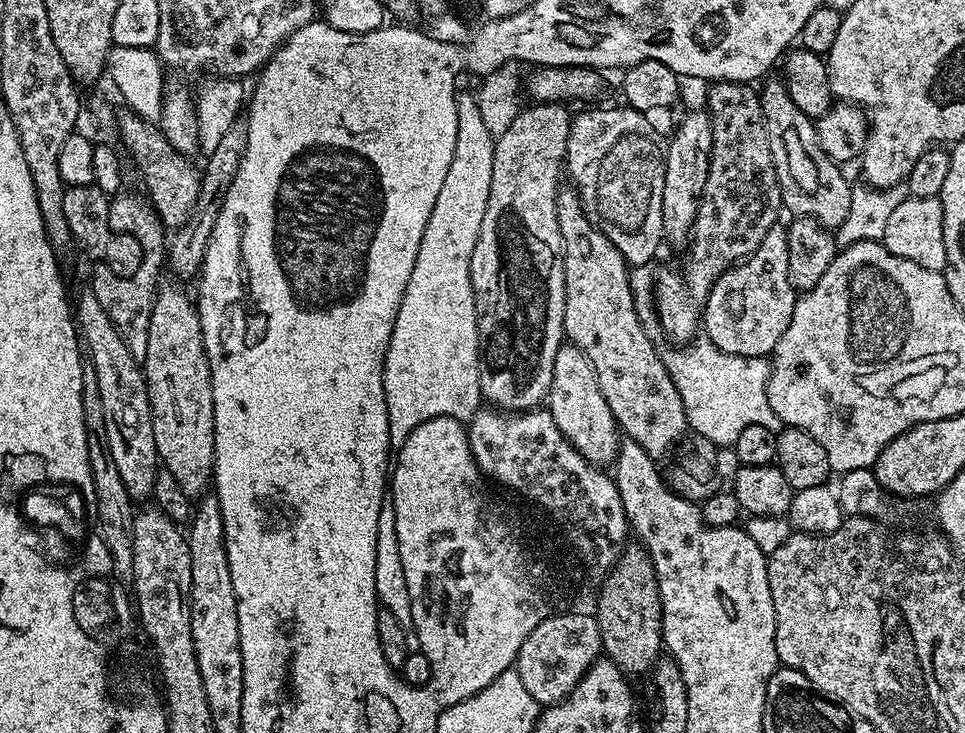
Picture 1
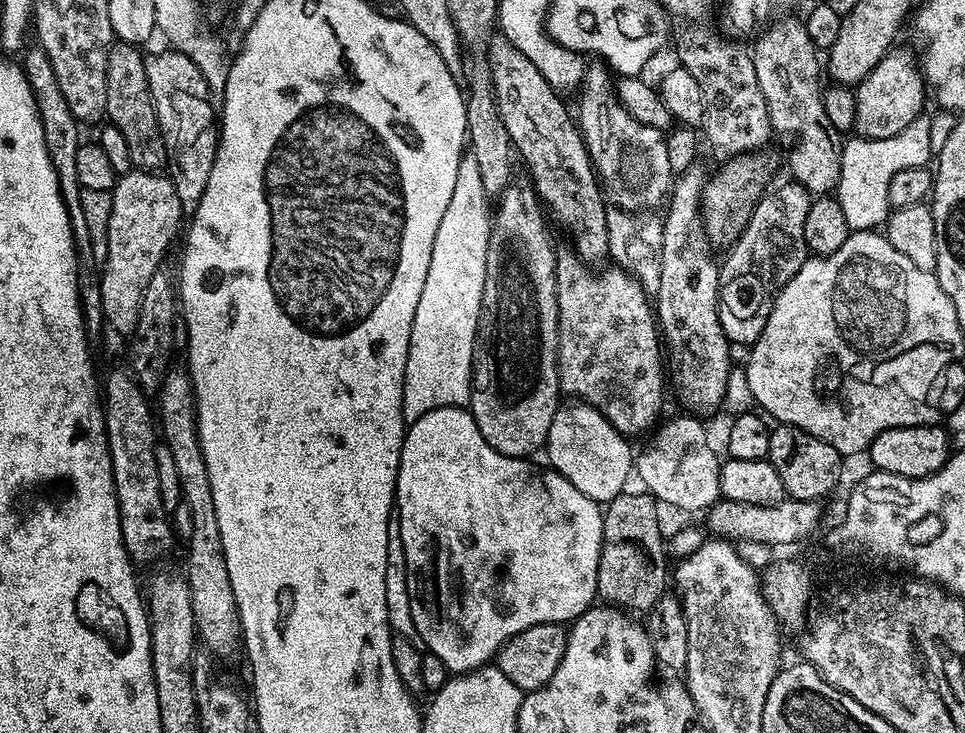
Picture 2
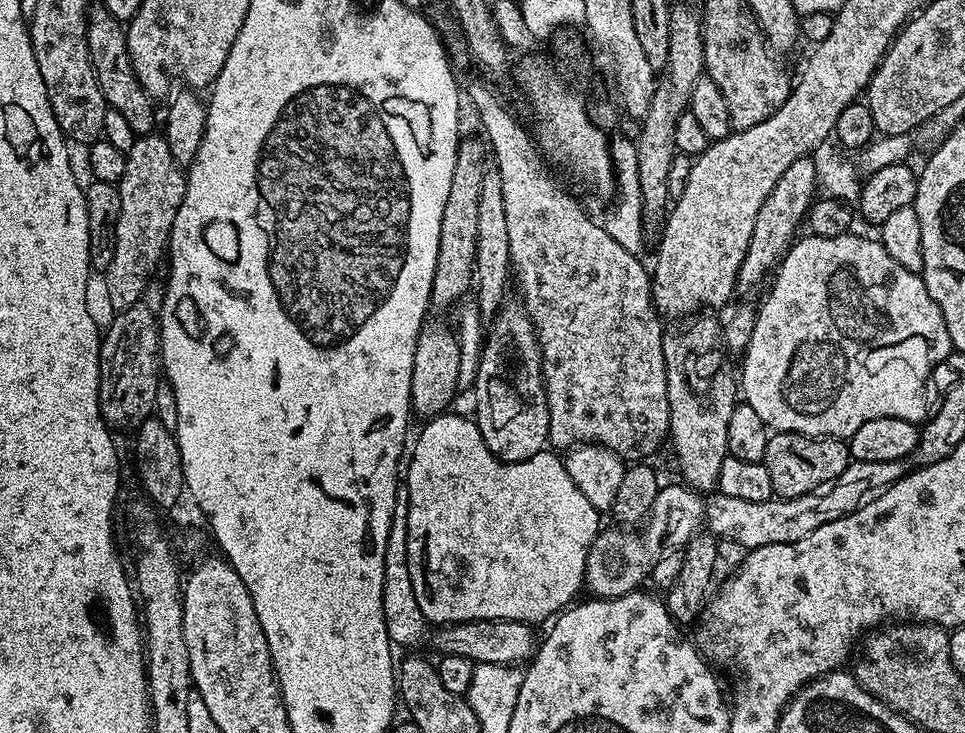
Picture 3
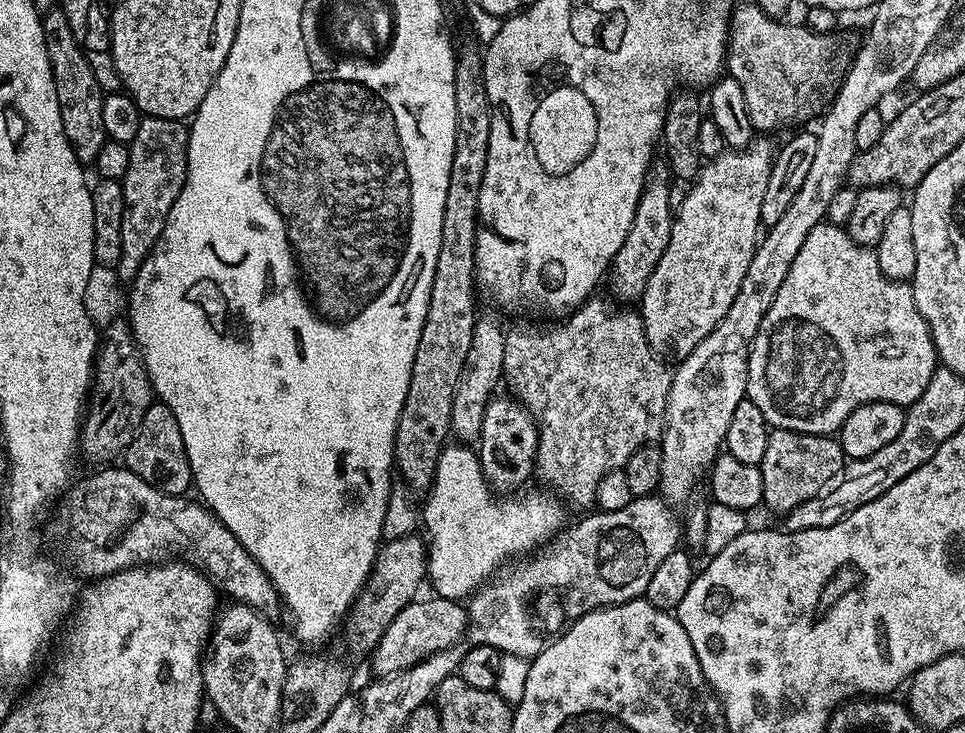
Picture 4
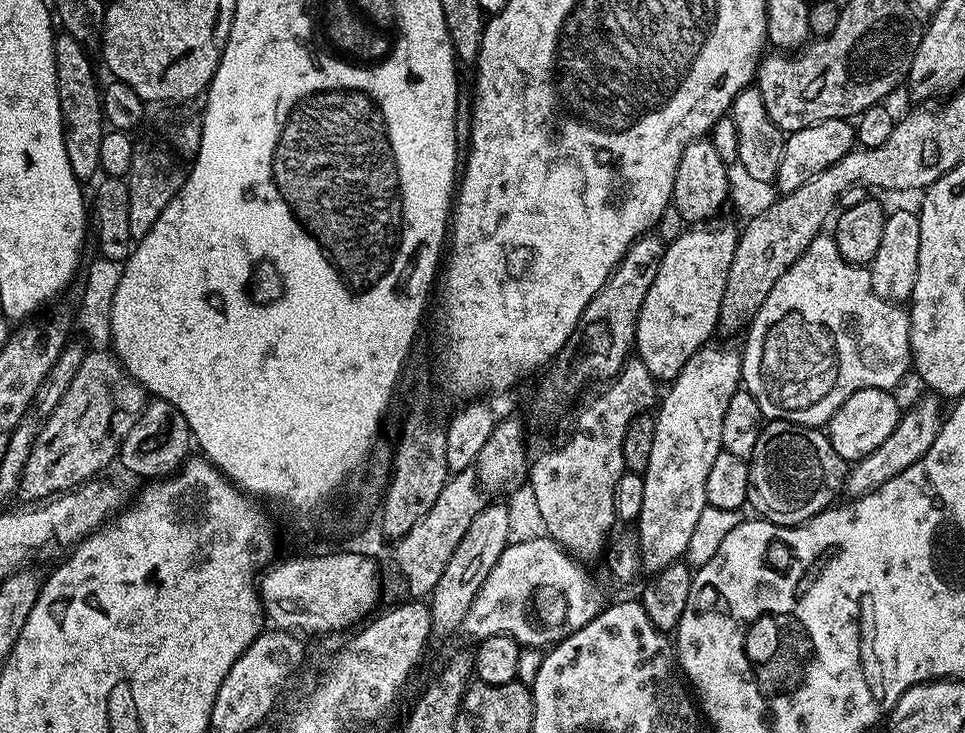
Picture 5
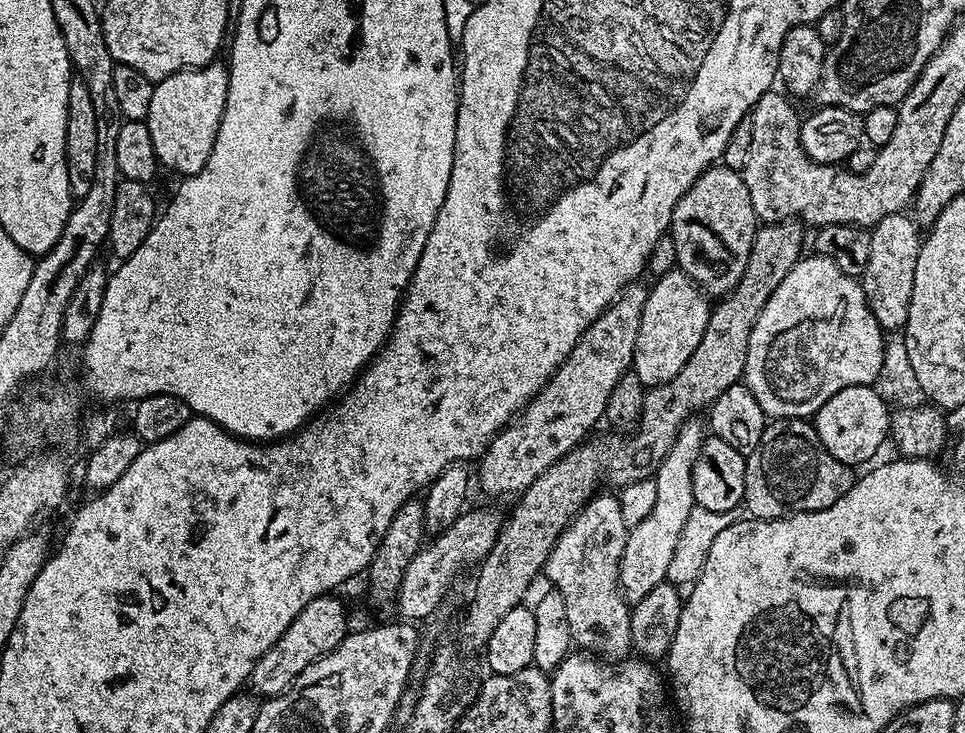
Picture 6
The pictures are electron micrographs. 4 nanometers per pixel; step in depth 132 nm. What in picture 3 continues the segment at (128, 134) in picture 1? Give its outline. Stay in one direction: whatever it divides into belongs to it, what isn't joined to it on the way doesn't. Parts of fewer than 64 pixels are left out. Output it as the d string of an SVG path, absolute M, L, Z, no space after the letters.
M92 2L88 6L88 25L86 26L86 46L90 50L90 62L96 71L98 86L104 95L104 101L110 108L118 110L130 130L134 130L137 136L147 136L153 131L156 124L156 108L153 97L138 82L134 70L128 63L128 38L126 28L121 21L106 10L102 2Z

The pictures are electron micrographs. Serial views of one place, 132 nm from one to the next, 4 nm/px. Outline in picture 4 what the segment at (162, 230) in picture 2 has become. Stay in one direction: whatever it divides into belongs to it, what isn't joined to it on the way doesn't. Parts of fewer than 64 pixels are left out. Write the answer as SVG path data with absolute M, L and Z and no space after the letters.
M144 116L138 134L134 134L128 145L130 166L122 181L122 258L118 258L115 267L121 281L130 282L138 274L166 226L170 206L174 206L178 194L182 194L182 186L188 177L188 129L189 125L183 120Z

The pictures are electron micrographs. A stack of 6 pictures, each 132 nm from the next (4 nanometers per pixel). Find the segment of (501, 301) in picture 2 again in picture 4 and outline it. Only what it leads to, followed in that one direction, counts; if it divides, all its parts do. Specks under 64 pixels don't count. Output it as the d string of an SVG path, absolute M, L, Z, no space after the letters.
M508 394L500 395L493 395L492 401L486 406L486 418L482 422L478 441L478 455L480 469L483 470L489 485L497 493L512 494L523 489L523 484L528 479L533 479L538 450L538 430L534 418L519 400Z

